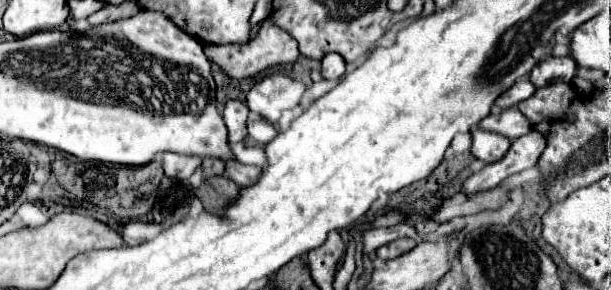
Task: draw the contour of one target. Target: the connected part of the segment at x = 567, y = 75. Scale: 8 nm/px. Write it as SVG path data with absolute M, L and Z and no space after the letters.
M547 57L535 65L531 71L531 81L535 87L549 85L553 81L571 83L577 71L577 63L571 57Z

